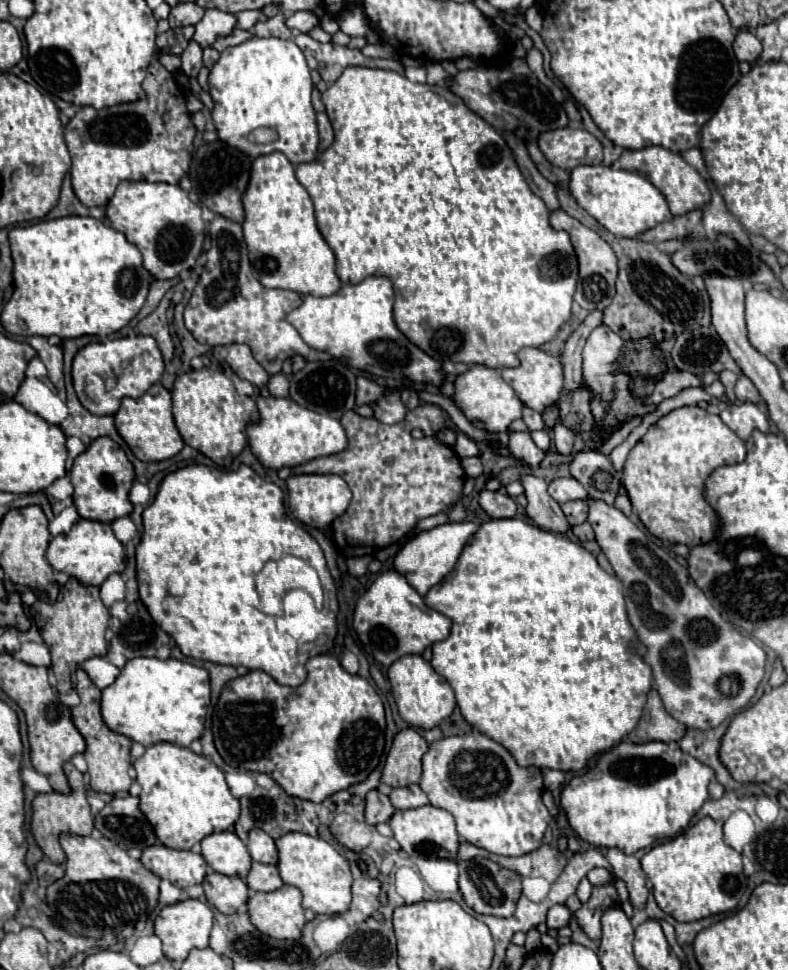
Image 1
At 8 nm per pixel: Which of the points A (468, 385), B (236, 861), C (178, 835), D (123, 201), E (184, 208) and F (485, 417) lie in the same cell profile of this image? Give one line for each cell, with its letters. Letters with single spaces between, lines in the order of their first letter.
A F
B
C
D E

